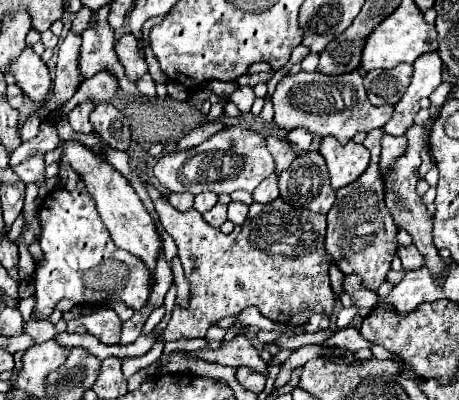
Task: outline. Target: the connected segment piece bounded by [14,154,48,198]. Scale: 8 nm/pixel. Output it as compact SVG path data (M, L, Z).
M42 154L24 160L22 164L18 164L14 168L14 172L20 176L20 180L24 184L38 184L38 190L40 190L42 198L48 194L46 178L44 178L44 156Z

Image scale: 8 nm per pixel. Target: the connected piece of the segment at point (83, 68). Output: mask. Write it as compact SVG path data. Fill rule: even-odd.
M110 6L98 8L88 28L80 34L82 46L80 46L78 72L82 74L82 78L92 78L96 72L108 68L112 74L116 74L122 90L130 94L130 88L136 88L136 84L132 84L124 76L124 68L114 52L114 30L108 24L108 14L110 14Z

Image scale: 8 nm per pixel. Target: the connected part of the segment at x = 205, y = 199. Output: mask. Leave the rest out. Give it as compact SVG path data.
M202 192L202 194L198 194L198 196L194 198L194 208L196 208L198 212L208 212L216 202L218 202L218 196L216 196L216 194L212 194L212 192Z

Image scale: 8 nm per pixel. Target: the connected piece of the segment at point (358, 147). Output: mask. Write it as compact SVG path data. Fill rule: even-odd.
M324 136L320 140L318 152L326 160L334 190L340 190L354 182L370 162L370 152L362 144L356 144L354 140L340 144L334 136Z

